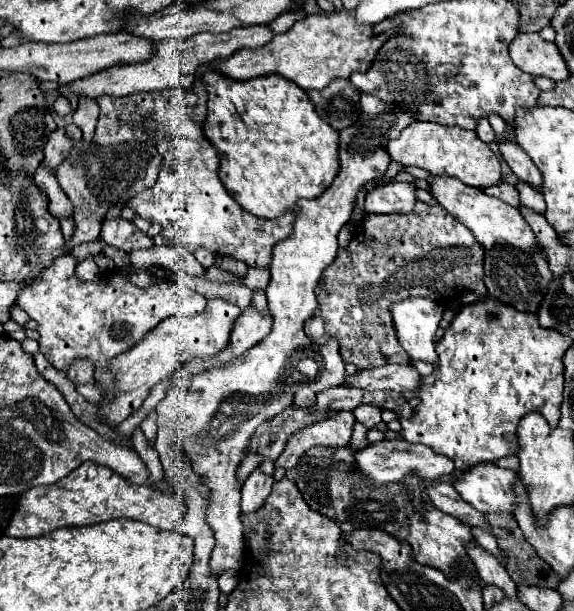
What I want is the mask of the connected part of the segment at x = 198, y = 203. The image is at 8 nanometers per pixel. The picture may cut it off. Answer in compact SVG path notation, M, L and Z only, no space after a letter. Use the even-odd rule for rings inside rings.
M168 89L168 91L158 91L158 93L136 93L136 95L128 95L128 97L98 97L98 107L100 107L100 117L98 117L98 127L96 127L96 143L98 145L118 145L130 141L150 141L152 145L156 145L160 157L162 159L162 167L160 167L160 175L158 175L158 183L150 189L144 189L142 193L138 193L136 197L132 197L128 201L128 207L136 211L136 215L148 219L148 221L156 221L162 225L162 237L172 241L178 247L184 247L186 251L194 253L196 249L204 247L210 249L214 253L226 253L238 261L244 261L248 267L256 267L256 269L268 269L270 261L272 261L272 249L276 243L288 239L292 235L292 223L294 223L294 215L286 213L278 219L258 219L252 213L248 213L246 209L242 209L226 191L226 187L222 185L220 177L218 177L218 167L220 167L220 155L216 149L212 149L214 145L204 137L202 127L196 125L188 115L192 111L192 107L196 105L196 95L190 89ZM124 117L124 121L140 121L140 117L144 117L144 123L152 123L154 133L144 133L138 129L120 129L120 125L116 125L116 119Z

